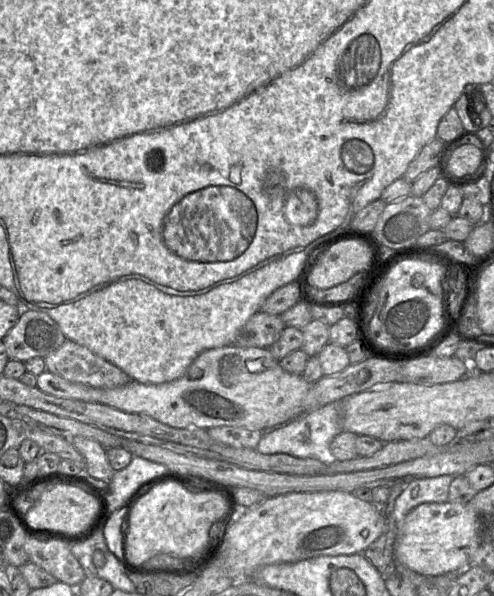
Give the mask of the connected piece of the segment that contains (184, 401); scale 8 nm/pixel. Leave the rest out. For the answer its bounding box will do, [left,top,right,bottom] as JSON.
[36,345,311,431]

